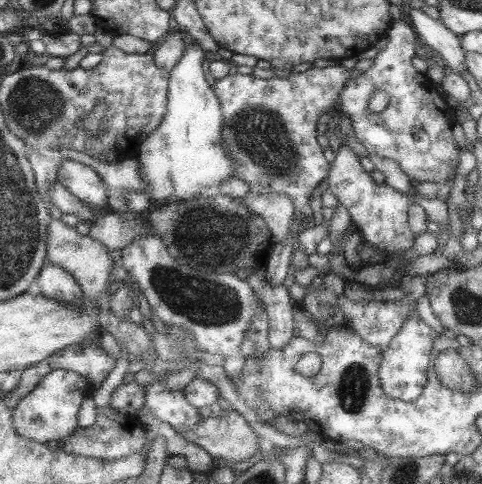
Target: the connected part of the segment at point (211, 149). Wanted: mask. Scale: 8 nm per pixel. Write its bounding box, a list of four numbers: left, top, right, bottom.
[137,44,234,208]

